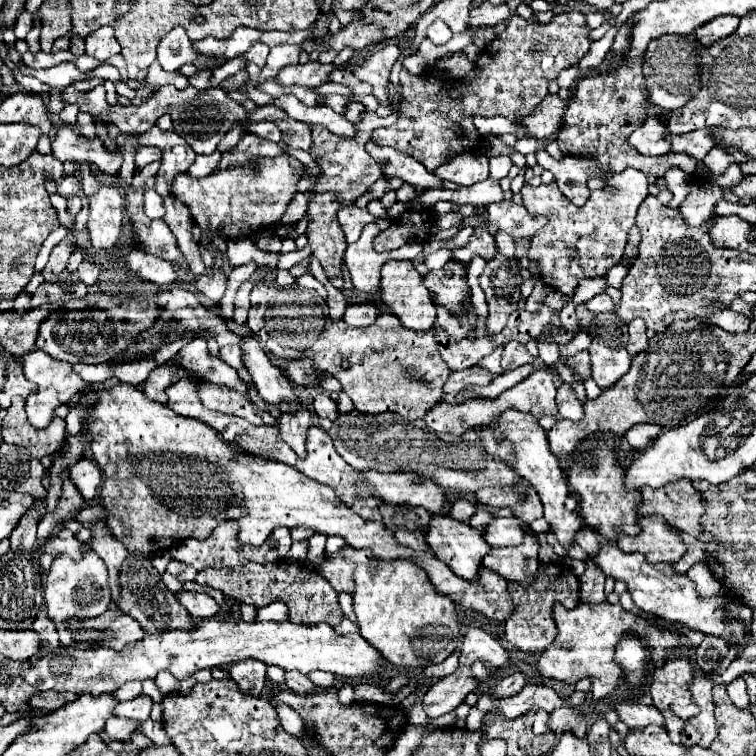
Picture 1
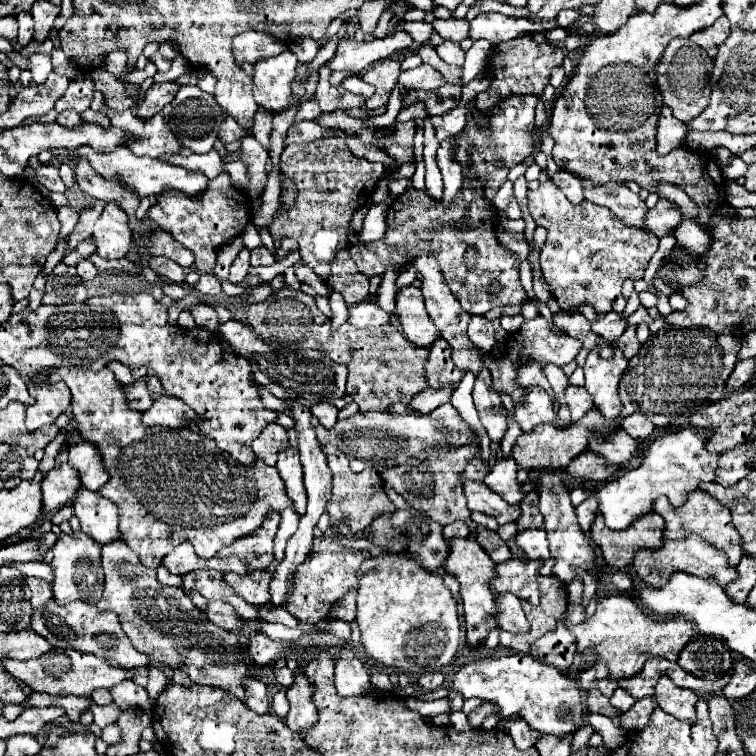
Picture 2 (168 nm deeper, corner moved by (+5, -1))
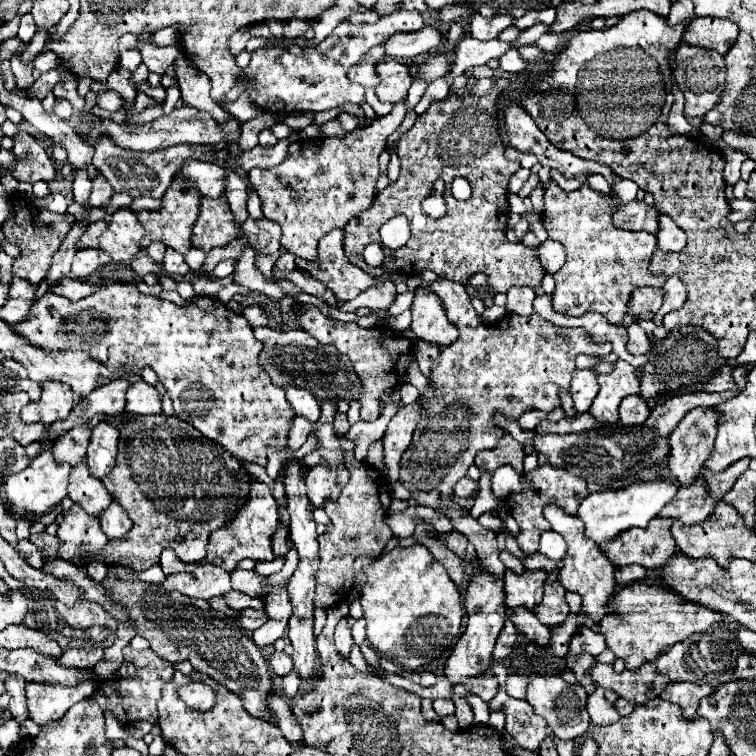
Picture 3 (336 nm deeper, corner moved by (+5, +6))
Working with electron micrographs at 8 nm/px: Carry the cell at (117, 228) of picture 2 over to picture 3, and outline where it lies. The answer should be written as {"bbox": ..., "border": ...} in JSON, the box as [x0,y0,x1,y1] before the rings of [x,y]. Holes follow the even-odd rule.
{"bbox":[99,209,143,263],"border":[[[117,209],[109,219],[107,231],[99,239],[99,249],[115,263],[125,263],[141,251],[143,235],[143,225],[135,213],[131,209]]]}

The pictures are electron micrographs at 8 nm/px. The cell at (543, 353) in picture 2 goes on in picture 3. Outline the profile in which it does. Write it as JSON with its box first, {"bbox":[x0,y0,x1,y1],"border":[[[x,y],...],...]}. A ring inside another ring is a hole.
{"bbox":[401,279,613,579],"border":[[[439,279],[439,281],[431,283],[431,289],[443,301],[449,322],[458,328],[461,335],[455,343],[441,349],[441,355],[437,357],[437,365],[433,365],[433,373],[429,377],[429,387],[427,387],[427,391],[423,391],[419,395],[423,419],[417,425],[417,429],[423,433],[429,433],[429,431],[449,433],[449,435],[459,437],[459,443],[421,443],[421,439],[419,439],[421,433],[415,433],[411,447],[403,453],[401,481],[411,491],[413,499],[419,505],[437,507],[443,513],[447,513],[447,517],[453,521],[455,531],[463,533],[469,539],[469,543],[475,545],[477,559],[481,561],[481,567],[485,567],[485,571],[493,573],[497,579],[503,579],[505,565],[499,561],[495,535],[491,531],[483,529],[477,523],[477,519],[473,519],[471,515],[461,515],[461,507],[451,499],[453,485],[461,477],[467,475],[467,469],[473,465],[473,459],[479,451],[493,449],[497,445],[497,441],[503,437],[505,431],[495,423],[495,419],[493,419],[495,413],[503,413],[507,419],[517,421],[521,417],[521,413],[531,411],[531,409],[539,409],[539,411],[549,413],[555,407],[561,407],[559,395],[561,395],[561,391],[569,391],[569,383],[571,383],[571,375],[575,371],[577,355],[587,353],[587,355],[595,355],[595,357],[605,357],[613,351],[613,345],[611,343],[595,343],[585,329],[557,327],[551,321],[539,317],[537,313],[533,313],[531,317],[519,317],[519,315],[509,313],[507,317],[503,317],[501,321],[497,321],[493,325],[481,325],[481,317],[475,313],[473,305],[471,305],[471,297],[467,295],[467,291],[461,283]],[[453,401],[459,401],[459,423],[455,423],[451,427],[443,427],[443,425],[449,425],[449,417],[457,417],[457,413],[453,413],[453,409],[457,409],[457,405],[453,405]]]}

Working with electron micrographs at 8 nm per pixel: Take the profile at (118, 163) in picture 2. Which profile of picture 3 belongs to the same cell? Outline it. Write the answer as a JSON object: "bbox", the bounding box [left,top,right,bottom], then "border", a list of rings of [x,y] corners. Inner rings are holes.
{"bbox":[181,161,225,197],"border":[[[187,161],[181,167],[185,179],[191,179],[201,195],[221,197],[225,193],[225,171],[223,167],[207,161]]]}

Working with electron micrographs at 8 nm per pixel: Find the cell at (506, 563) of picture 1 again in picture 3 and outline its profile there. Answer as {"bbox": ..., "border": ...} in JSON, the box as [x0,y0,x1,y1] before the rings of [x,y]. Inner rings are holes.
{"bbox":[505,571,547,609],"border":[[[511,571],[505,573],[505,605],[509,609],[527,607],[535,609],[543,599],[543,587],[547,581],[547,573],[543,571],[525,571],[523,575],[515,575]]]}

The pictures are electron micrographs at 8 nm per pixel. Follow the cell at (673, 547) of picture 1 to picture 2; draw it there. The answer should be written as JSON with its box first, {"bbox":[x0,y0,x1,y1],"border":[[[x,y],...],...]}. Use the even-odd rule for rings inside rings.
{"bbox":[633,536,735,588],"border":[[[689,536],[685,540],[663,540],[663,544],[659,548],[653,550],[637,550],[633,556],[633,570],[639,574],[641,580],[645,580],[647,584],[653,586],[663,586],[671,572],[681,570],[681,572],[689,572],[693,576],[715,576],[719,580],[719,584],[725,588],[727,582],[731,582],[735,578],[735,568],[729,566],[727,556],[713,548],[711,544],[707,544],[705,540],[701,540],[699,536]]]}

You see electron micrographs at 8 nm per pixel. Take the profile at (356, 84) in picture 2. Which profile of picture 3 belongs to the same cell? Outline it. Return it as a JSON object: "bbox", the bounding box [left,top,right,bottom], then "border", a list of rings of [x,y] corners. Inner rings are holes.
{"bbox":[348,59,380,88],"border":[[[361,59],[357,65],[350,68],[348,77],[353,83],[358,83],[365,88],[376,87],[380,83],[380,78],[376,73],[376,61]]]}

